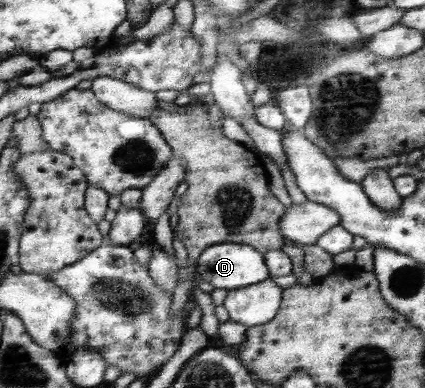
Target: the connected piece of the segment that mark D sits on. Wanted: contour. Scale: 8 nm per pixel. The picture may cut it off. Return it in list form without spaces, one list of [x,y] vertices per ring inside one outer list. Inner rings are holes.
[[[221,243],[209,245],[202,250],[195,262],[196,277],[207,281],[214,289],[238,289],[260,283],[269,277],[265,258],[253,246],[235,243]]]

